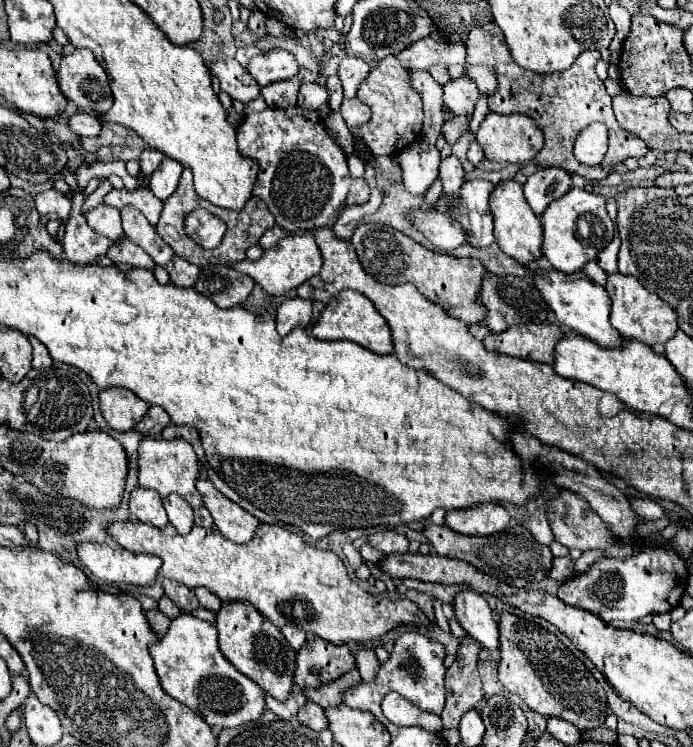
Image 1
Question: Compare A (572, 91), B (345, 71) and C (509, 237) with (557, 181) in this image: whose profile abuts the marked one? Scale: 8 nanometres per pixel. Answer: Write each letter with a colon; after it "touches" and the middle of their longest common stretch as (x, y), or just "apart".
A: touches (565, 170)
B: apart
C: touches (528, 203)

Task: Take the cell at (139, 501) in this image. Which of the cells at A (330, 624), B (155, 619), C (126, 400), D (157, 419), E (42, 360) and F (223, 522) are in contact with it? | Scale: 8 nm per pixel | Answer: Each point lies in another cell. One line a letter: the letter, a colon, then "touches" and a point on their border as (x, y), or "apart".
A: touches (149, 524)
B: apart
C: apart
D: apart
E: apart
F: apart

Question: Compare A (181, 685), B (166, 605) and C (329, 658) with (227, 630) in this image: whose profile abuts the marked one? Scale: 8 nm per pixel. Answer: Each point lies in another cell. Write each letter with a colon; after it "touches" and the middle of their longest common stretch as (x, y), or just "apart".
A: touches (234, 665)
B: apart
C: touches (296, 667)

